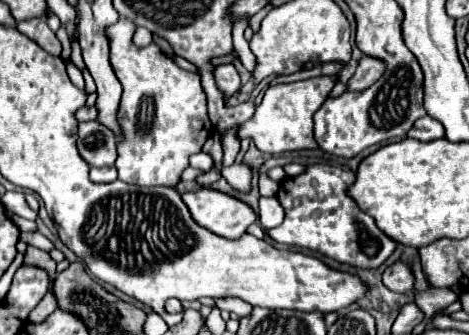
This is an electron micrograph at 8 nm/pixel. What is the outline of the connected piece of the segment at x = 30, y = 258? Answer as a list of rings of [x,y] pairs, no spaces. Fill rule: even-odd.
[[[27,247],[23,265],[33,265],[33,267],[39,267],[39,269],[45,269],[49,273],[49,281],[53,285],[53,281],[55,281],[55,261],[49,257],[47,251],[41,251],[37,247]]]

